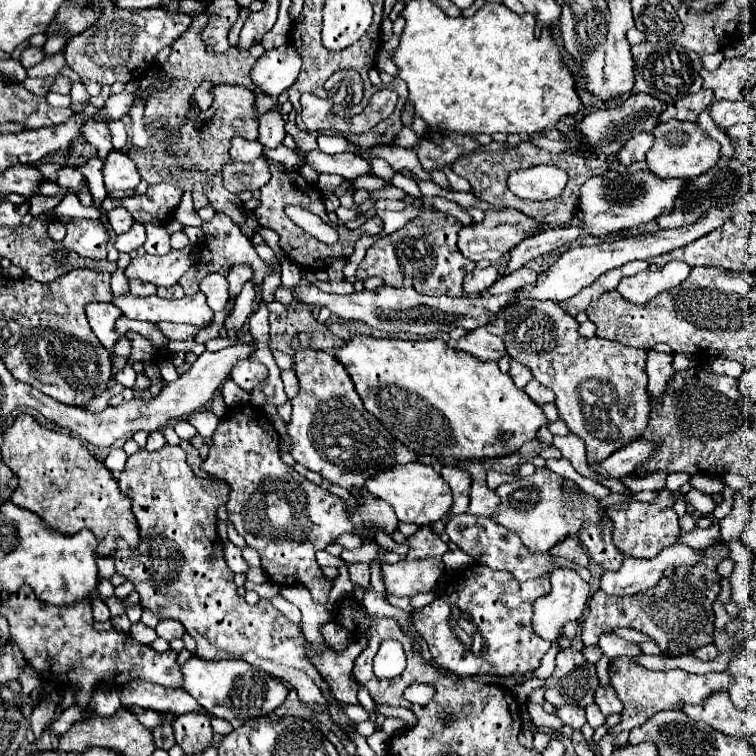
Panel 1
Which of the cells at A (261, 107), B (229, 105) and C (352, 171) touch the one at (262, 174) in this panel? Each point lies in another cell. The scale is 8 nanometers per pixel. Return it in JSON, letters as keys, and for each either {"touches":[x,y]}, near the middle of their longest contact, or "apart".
{"A":"apart","B":{"touches":[223,166]},"C":"apart"}

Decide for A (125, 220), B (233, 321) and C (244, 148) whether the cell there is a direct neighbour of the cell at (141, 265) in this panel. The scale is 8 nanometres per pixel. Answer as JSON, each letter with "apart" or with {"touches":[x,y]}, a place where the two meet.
{"A":"apart","B":"apart","C":"apart"}

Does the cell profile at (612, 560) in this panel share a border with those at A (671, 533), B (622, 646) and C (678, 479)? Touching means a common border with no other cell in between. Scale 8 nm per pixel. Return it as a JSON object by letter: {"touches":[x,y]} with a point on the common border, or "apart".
{"A":{"touches":[612,538]},"B":"apart","C":"apart"}

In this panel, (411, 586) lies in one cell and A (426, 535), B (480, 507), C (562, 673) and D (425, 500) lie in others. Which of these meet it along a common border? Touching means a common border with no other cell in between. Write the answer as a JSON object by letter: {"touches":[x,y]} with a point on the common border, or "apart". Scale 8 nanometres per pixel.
{"A":{"touches":[423,557]},"B":"apart","C":"apart","D":"apart"}

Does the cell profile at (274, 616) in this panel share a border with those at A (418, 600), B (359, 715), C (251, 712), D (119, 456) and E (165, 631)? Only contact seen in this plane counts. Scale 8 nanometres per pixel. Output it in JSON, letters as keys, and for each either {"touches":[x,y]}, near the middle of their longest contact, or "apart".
{"A":"apart","B":{"touches":[347,715]},"C":{"touches":[245,662]},"D":{"touches":[125,465]},"E":{"touches":[176,620]}}

